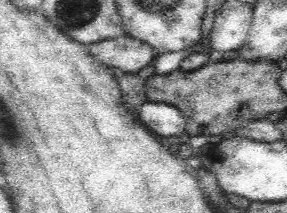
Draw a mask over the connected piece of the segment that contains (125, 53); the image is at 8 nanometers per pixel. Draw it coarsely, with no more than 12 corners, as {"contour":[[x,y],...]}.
{"contour":[[126,33],[87,48],[127,73],[153,64],[149,44]]}

